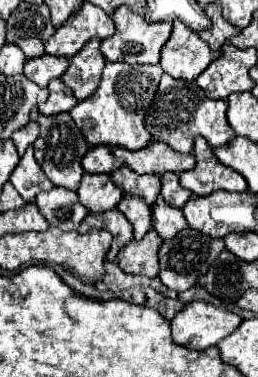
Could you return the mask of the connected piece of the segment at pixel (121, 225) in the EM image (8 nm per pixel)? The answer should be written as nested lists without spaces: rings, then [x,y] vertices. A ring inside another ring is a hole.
[[[107,210],[101,214],[87,214],[87,218],[81,222],[79,232],[85,232],[89,228],[99,228],[99,230],[109,230],[113,234],[113,242],[111,242],[111,250],[107,252],[107,260],[115,260],[117,252],[129,242],[133,240],[133,228],[129,224],[129,220],[117,210]]]

